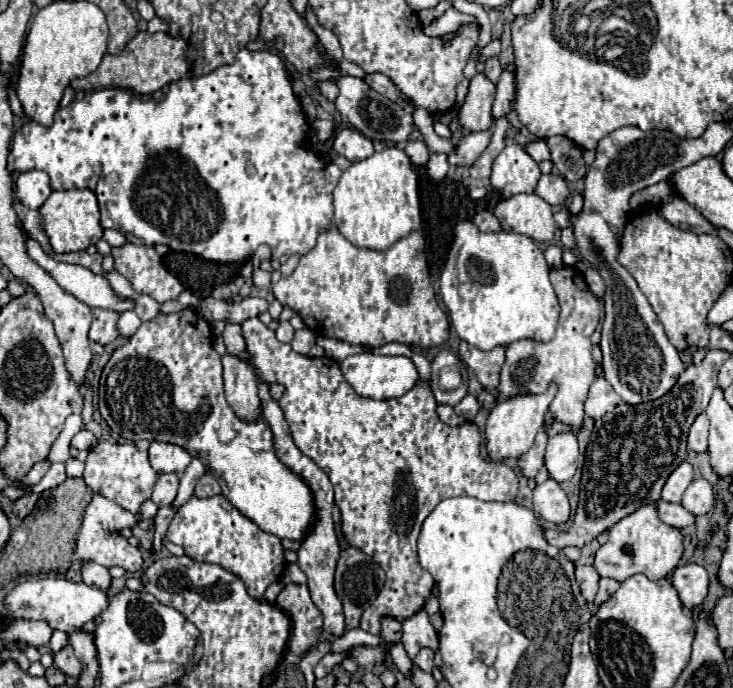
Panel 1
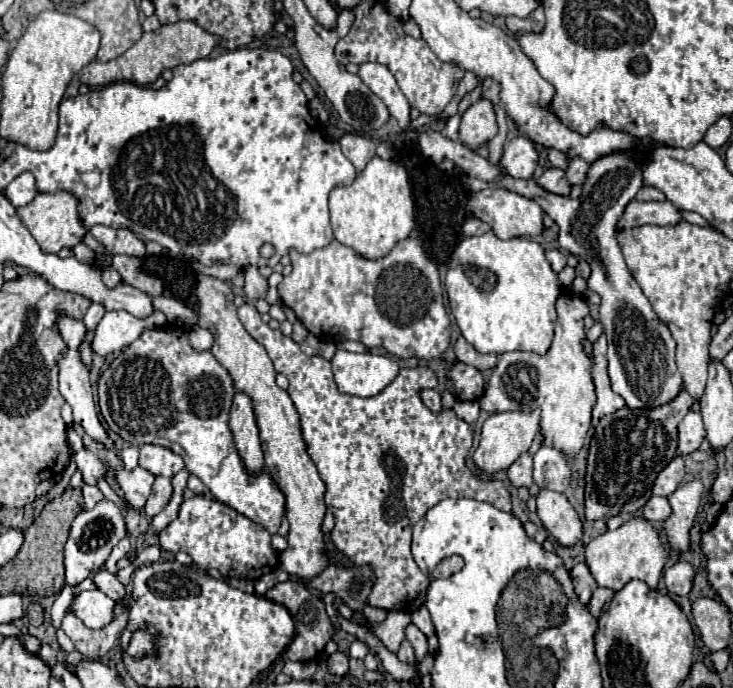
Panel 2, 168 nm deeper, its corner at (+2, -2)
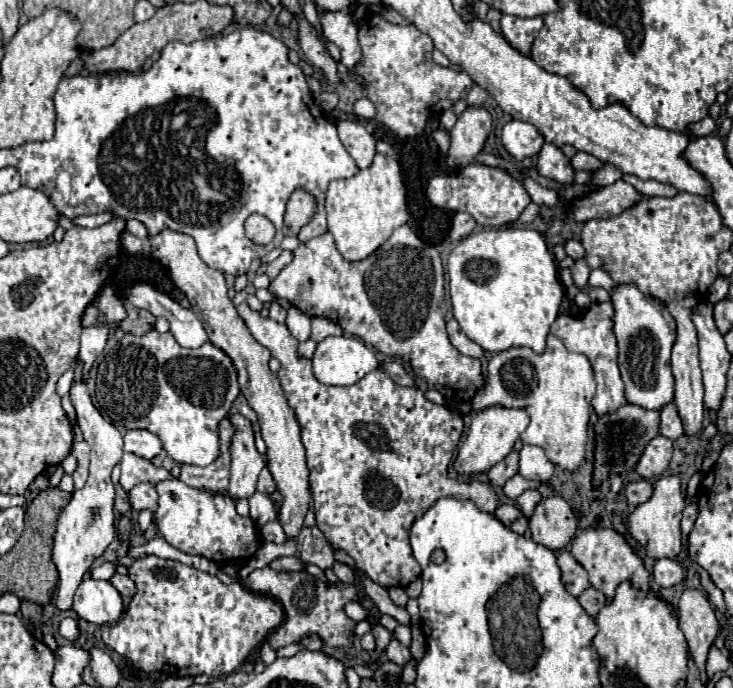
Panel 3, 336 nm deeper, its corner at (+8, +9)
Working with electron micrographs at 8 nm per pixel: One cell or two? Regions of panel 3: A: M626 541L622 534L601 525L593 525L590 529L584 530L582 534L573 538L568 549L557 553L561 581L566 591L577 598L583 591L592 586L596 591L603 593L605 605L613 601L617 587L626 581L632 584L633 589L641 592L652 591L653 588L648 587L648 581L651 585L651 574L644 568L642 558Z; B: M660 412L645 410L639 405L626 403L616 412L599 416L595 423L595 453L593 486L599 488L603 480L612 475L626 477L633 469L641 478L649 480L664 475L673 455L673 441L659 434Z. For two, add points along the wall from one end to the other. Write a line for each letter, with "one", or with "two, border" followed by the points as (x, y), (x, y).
A: two, border (568, 549), (571, 556), (587, 573), (591, 585)
B: two, border (658, 434), (643, 447), (639, 454), (639, 459), (634, 465), (635, 468)

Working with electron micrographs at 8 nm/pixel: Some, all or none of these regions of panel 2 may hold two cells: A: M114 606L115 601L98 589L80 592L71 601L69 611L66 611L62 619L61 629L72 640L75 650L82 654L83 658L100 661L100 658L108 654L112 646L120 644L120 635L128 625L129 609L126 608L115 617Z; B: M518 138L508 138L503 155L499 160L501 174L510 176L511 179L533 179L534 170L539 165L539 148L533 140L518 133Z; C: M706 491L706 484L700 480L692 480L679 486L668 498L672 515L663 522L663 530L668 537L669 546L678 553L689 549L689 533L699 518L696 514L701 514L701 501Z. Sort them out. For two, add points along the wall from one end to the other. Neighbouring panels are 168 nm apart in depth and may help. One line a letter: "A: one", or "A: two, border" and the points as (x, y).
A: two, border (68, 611), (72, 612), (87, 627), (92, 628), (99, 628), (115, 618)
B: one
C: one

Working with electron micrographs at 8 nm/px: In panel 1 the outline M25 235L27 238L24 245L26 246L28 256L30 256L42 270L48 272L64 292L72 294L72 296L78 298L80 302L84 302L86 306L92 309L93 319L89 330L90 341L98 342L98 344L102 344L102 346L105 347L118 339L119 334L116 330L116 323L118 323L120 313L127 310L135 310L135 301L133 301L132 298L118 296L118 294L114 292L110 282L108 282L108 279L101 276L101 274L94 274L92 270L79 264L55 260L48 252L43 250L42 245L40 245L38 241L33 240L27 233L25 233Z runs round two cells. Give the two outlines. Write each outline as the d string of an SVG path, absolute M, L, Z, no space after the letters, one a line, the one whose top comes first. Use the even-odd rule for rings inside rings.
M25 233L25 235L27 238L24 245L26 246L26 253L28 253L28 256L30 256L42 270L48 272L64 292L72 294L72 296L78 298L80 302L84 302L90 309L101 308L103 310L113 310L113 312L118 313L127 310L135 310L135 301L133 301L132 298L118 296L118 294L114 292L110 282L108 282L108 279L104 276L101 276L101 274L94 274L92 270L80 266L79 264L55 260L48 252L43 250L42 245L40 245L38 241L33 240L27 233Z
M101 308L92 309L93 319L89 330L89 339L98 342L103 347L119 338L116 330L116 323L120 313L113 310L103 310Z

